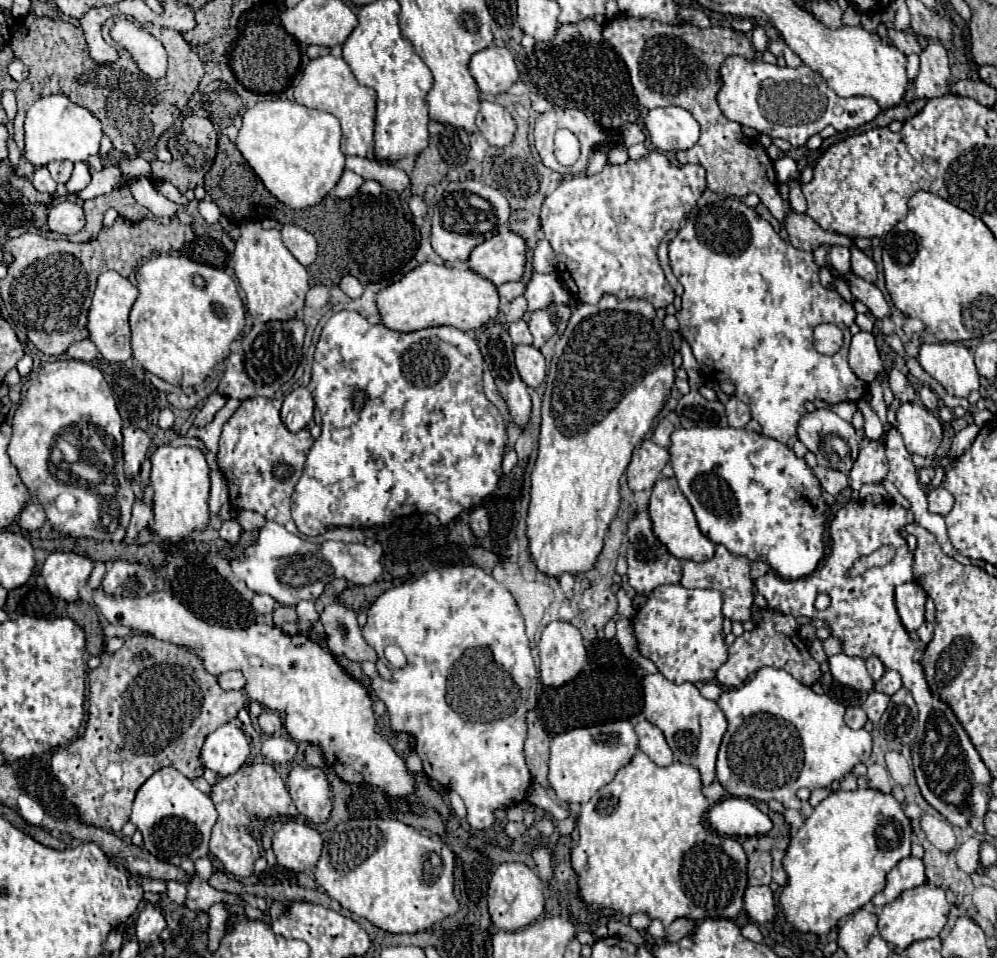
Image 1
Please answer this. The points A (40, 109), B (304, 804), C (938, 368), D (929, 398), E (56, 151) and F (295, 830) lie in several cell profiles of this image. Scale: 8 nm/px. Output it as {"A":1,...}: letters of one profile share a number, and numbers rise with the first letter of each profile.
{"A":1,"B":2,"C":3,"D":4,"E":1,"F":5}

